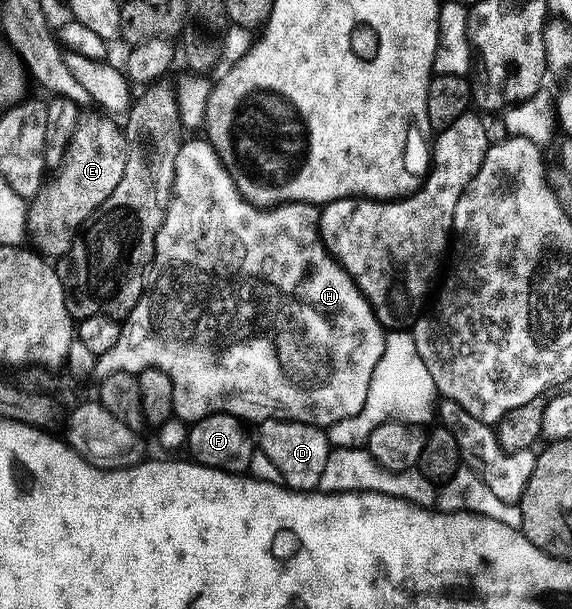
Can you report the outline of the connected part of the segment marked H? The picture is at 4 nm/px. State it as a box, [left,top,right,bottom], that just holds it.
[94,138,387,429]

